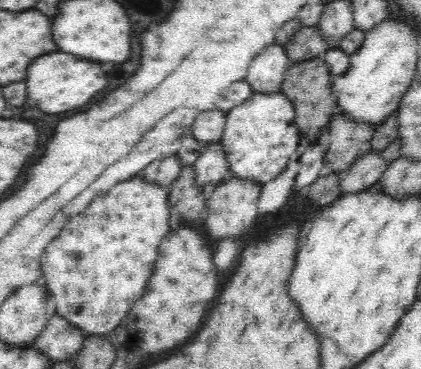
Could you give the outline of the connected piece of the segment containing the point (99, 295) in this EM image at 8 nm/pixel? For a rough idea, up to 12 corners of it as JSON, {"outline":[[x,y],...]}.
{"outline":[[167,188],[97,197],[45,249],[46,292],[83,335],[145,293],[169,235]]}

